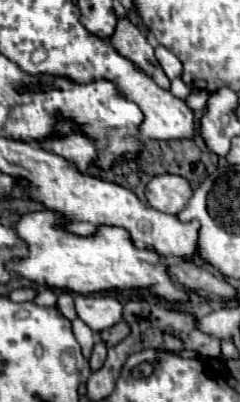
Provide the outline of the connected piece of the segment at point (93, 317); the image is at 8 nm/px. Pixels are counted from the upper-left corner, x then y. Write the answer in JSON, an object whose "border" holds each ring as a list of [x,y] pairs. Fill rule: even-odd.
{"border":[[[76,295],[76,313],[98,333],[122,319],[122,303],[110,295]]]}

